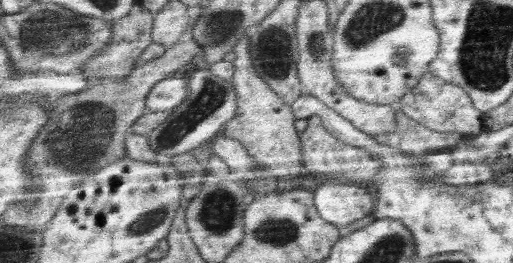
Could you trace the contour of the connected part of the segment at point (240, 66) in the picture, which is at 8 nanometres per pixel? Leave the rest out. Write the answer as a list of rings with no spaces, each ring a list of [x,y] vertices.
[[[251,31],[243,35],[235,47],[235,72],[231,78],[238,93],[238,110],[233,120],[228,123],[221,134],[229,139],[237,140],[243,149],[255,160],[255,175],[261,178],[267,176],[272,180],[291,181],[303,178],[305,167],[301,158],[301,144],[295,128],[296,117],[289,104],[285,103],[263,79],[257,75],[253,68],[253,60],[249,55],[249,36]]]

